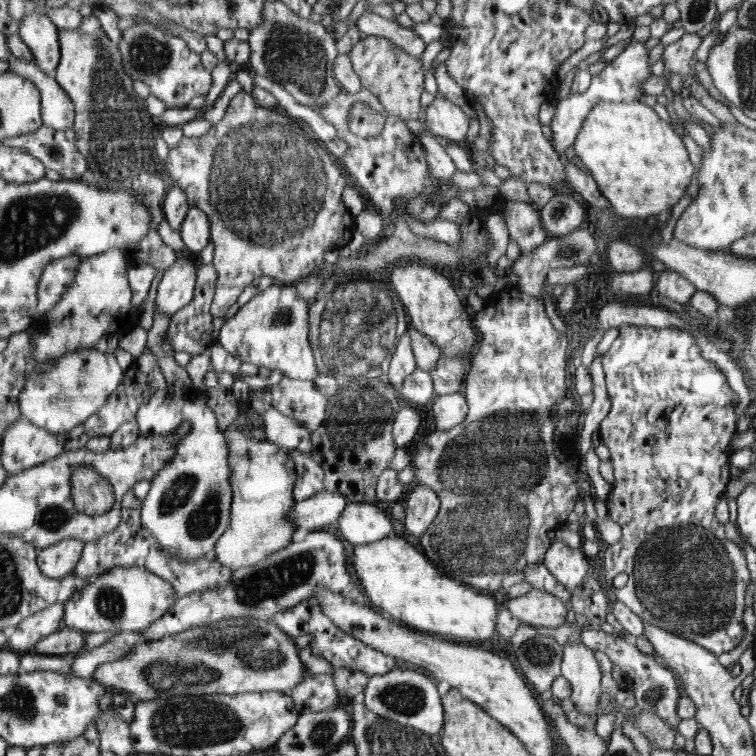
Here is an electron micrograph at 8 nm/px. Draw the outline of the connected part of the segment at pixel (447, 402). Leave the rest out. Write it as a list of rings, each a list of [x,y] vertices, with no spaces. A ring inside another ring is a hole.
[[[462,392],[434,396],[431,408],[434,408],[434,417],[439,431],[455,428],[466,418],[469,411],[467,400]]]

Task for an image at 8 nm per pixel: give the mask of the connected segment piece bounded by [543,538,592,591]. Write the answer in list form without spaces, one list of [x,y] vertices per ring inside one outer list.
[[[557,538],[545,554],[543,563],[556,580],[569,591],[582,586],[588,568],[592,568],[592,566],[588,566],[588,560],[580,552],[580,548],[574,549]]]

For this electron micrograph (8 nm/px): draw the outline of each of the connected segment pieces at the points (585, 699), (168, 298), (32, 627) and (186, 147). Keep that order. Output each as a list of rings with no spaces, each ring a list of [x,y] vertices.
[[[568,640],[563,646],[561,675],[568,679],[572,686],[572,702],[576,710],[586,716],[600,715],[596,711],[600,688],[600,668],[594,658],[594,650],[584,645],[580,640]]]
[[[178,258],[164,271],[156,288],[154,310],[168,316],[185,308],[195,294],[197,265],[187,258]]]
[[[65,601],[56,603],[32,617],[26,617],[7,635],[6,649],[20,654],[33,652],[35,646],[49,634],[57,631],[65,620]]]
[[[242,91],[231,101],[228,115],[215,122],[207,133],[200,137],[182,137],[174,148],[170,148],[169,156],[165,160],[168,174],[173,182],[187,194],[189,206],[201,208],[210,217],[214,244],[212,265],[216,267],[216,273],[218,273],[217,290],[211,307],[211,314],[215,318],[229,316],[242,296],[242,292],[254,280],[262,276],[270,276],[274,278],[276,284],[280,285],[294,285],[302,282],[304,278],[310,278],[312,274],[328,272],[330,262],[326,262],[326,252],[337,250],[346,253],[350,242],[354,242],[354,234],[358,234],[358,217],[354,215],[354,210],[350,210],[350,206],[346,206],[346,186],[351,186],[353,180],[346,170],[342,170],[342,166],[338,166],[338,157],[326,149],[326,143],[322,141],[322,138],[315,136],[315,133],[303,121],[291,117],[283,109],[267,109],[265,106],[260,106],[253,97]]]

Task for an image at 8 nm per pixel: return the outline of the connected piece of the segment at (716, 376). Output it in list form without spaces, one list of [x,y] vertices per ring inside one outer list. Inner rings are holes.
[[[627,325],[620,327],[618,331],[620,334],[610,346],[610,350],[602,357],[611,409],[602,420],[598,430],[601,443],[610,450],[610,460],[614,472],[614,483],[611,484],[606,500],[608,514],[622,528],[620,540],[604,550],[604,568],[606,569],[604,578],[608,583],[608,590],[614,594],[614,598],[618,602],[625,603],[632,612],[635,612],[644,624],[652,623],[652,625],[662,627],[675,635],[681,635],[682,638],[690,639],[690,641],[706,647],[706,650],[713,650],[714,654],[728,653],[742,642],[746,634],[743,622],[744,609],[746,608],[744,594],[748,584],[752,583],[743,551],[726,537],[724,525],[714,516],[716,506],[724,496],[722,490],[726,490],[726,485],[731,480],[730,459],[734,452],[730,443],[737,433],[738,394],[727,383],[725,374],[717,364],[702,356],[697,340],[689,332],[671,327],[656,329]],[[622,573],[628,575],[628,583],[622,588],[616,588],[613,586],[613,580]]]

